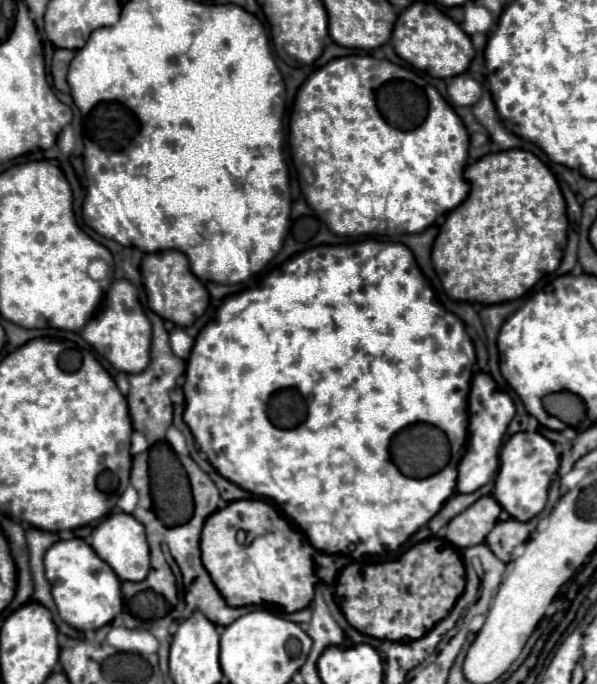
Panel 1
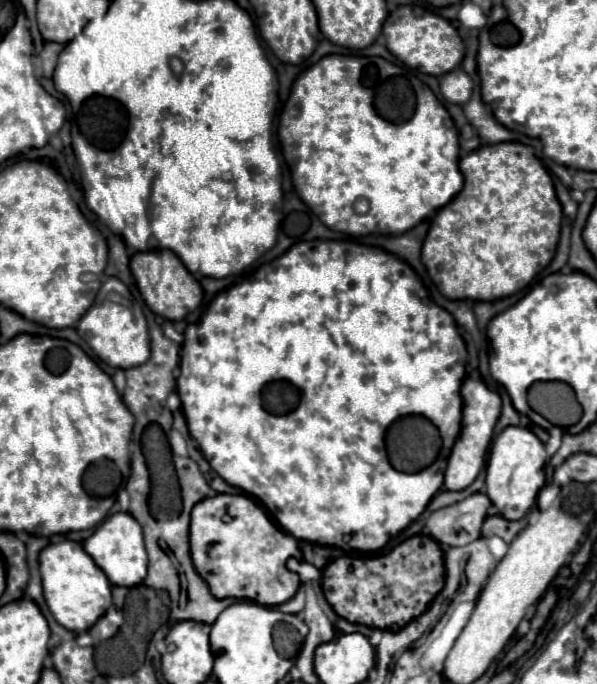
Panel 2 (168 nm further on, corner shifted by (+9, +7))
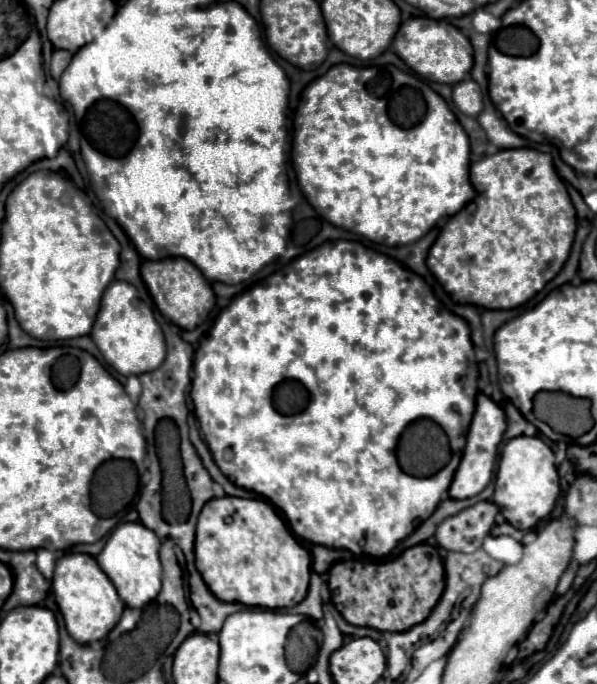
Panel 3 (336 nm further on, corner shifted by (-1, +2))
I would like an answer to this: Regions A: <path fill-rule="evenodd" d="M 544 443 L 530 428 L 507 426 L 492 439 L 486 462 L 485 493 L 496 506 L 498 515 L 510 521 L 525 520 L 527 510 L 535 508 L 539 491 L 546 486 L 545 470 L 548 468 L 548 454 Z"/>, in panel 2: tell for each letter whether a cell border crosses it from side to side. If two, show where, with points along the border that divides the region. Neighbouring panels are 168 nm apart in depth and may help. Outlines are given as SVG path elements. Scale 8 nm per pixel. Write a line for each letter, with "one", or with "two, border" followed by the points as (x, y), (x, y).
A: one

